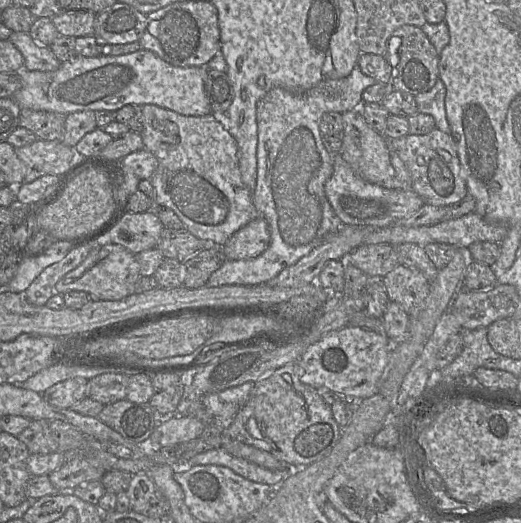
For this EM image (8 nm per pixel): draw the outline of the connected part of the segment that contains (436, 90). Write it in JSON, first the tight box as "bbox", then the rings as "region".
{"bbox":[414,78,450,134],"region":[[[440,78],[427,92],[414,96],[419,113],[429,114],[435,120],[435,125],[444,133],[450,134],[450,126],[445,108],[446,88]]]}

